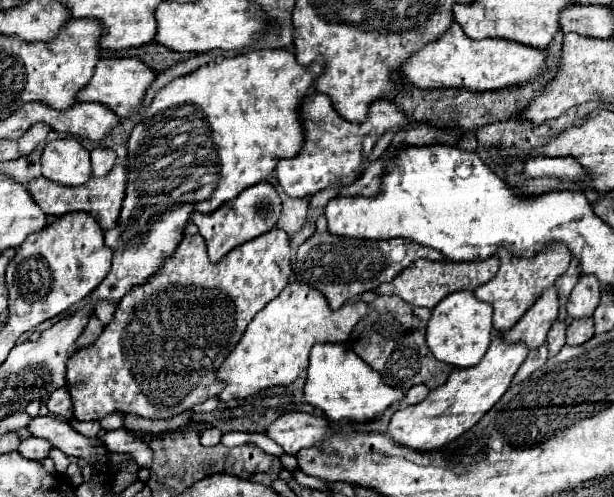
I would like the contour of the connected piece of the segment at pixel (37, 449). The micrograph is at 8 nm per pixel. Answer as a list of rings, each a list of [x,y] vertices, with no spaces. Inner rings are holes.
[[[28,437],[28,439],[24,439],[22,443],[20,443],[20,447],[18,447],[18,451],[26,457],[26,459],[30,459],[30,461],[42,461],[42,459],[46,459],[46,453],[52,449],[52,445],[50,445],[50,441],[44,441],[44,439],[40,439],[40,437]]]

